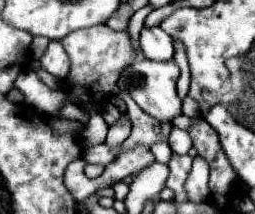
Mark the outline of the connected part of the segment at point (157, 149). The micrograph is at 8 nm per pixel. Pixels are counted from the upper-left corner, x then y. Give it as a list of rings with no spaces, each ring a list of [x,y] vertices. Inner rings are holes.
[[[156,142],[156,144],[154,144],[150,150],[152,150],[152,154],[154,154],[154,158],[156,158],[158,162],[162,162],[162,164],[168,164],[172,150],[170,150],[170,146],[168,146],[166,142]]]

